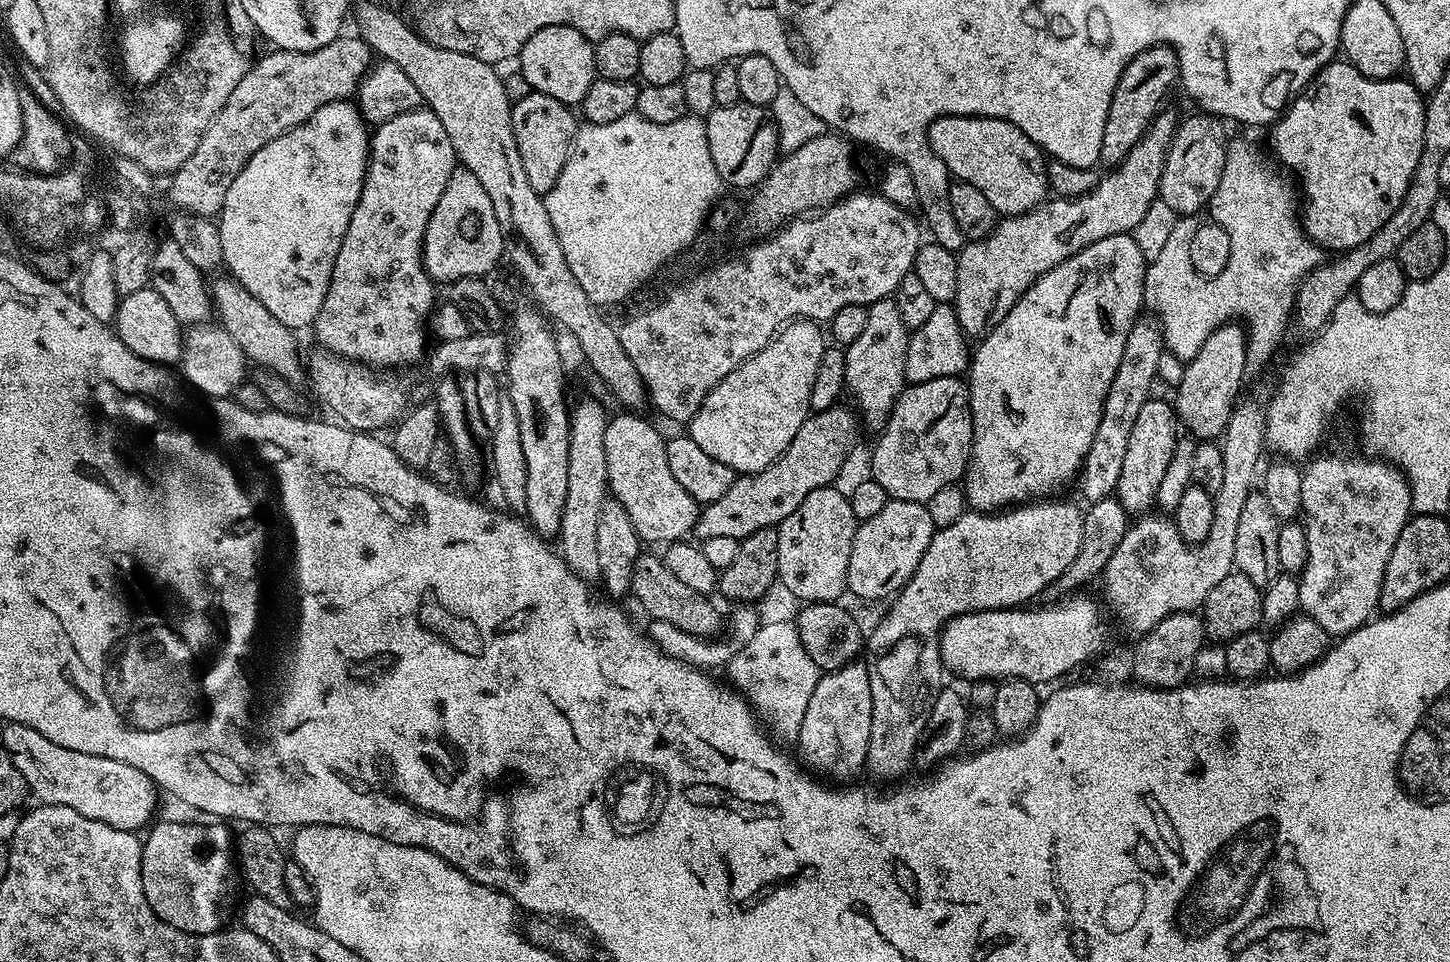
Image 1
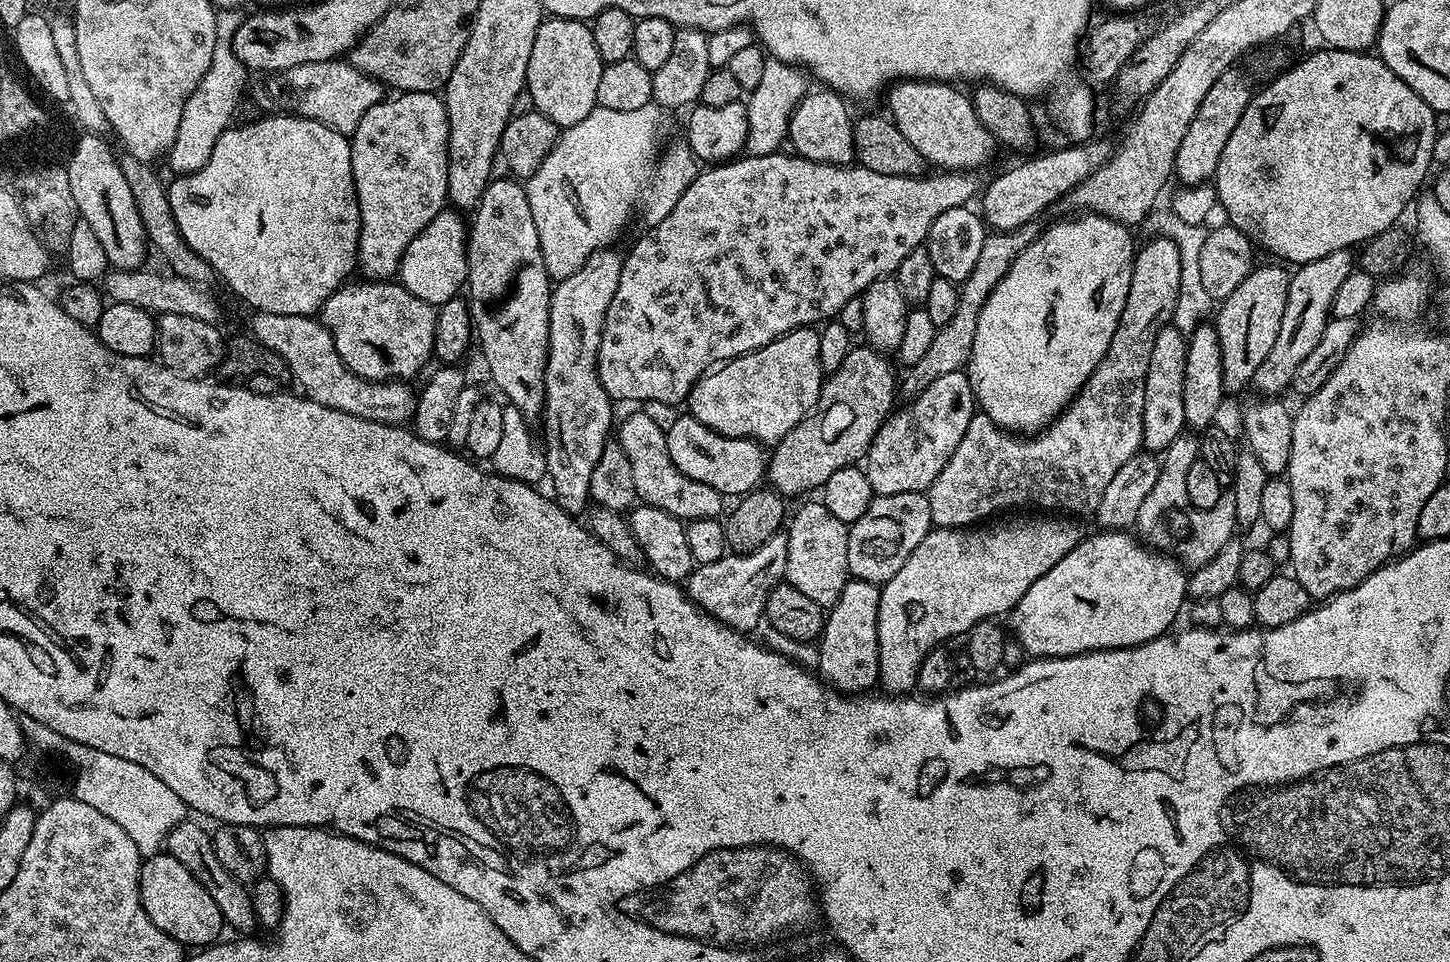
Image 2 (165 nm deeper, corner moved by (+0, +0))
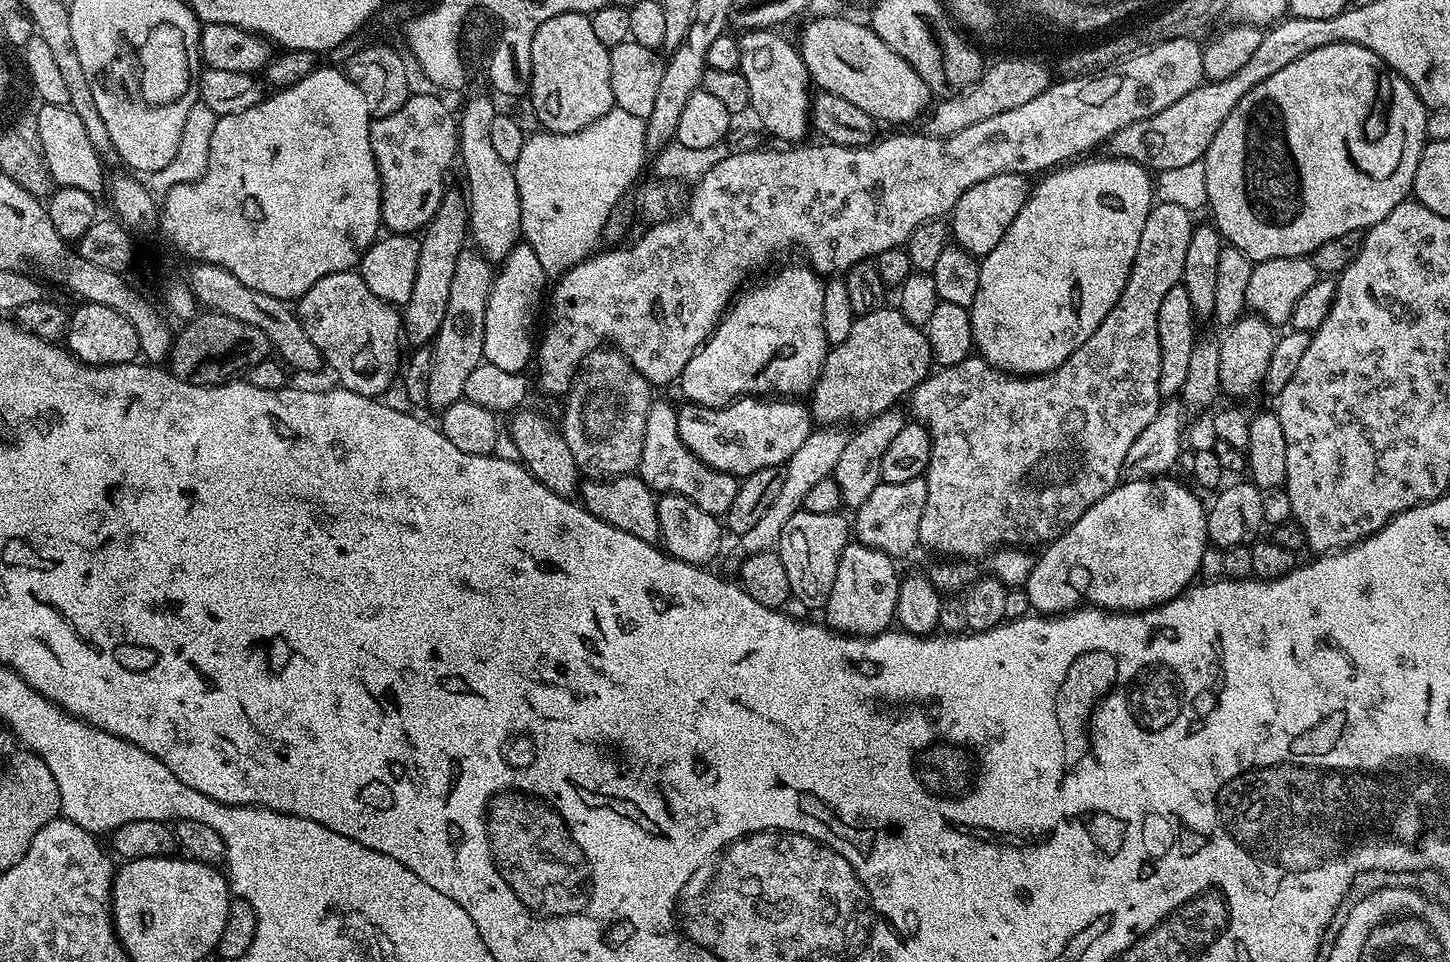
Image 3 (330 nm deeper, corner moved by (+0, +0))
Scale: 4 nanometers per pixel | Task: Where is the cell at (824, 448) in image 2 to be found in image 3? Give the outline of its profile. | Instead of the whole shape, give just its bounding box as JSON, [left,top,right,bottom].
[810,306,934,426]

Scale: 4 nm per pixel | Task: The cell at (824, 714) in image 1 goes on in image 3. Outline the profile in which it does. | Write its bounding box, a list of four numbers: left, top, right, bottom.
[822,542,901,637]

